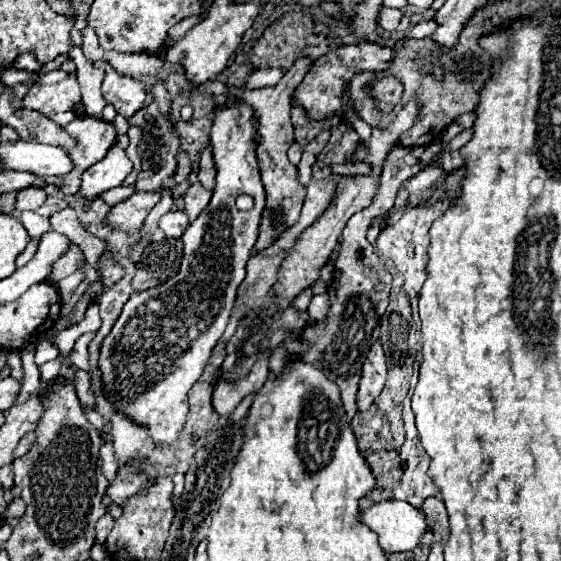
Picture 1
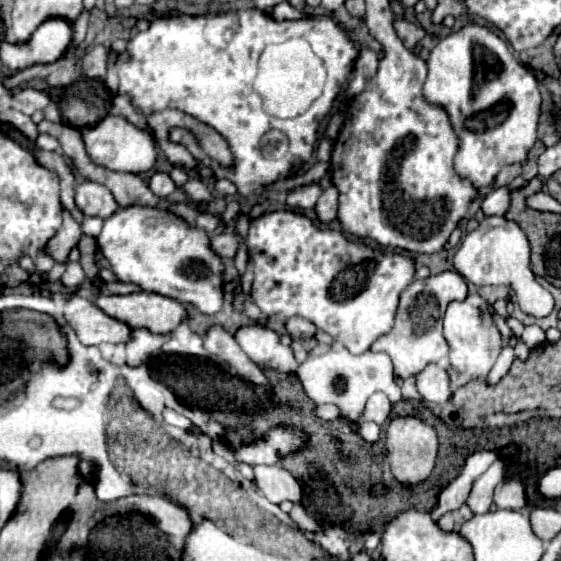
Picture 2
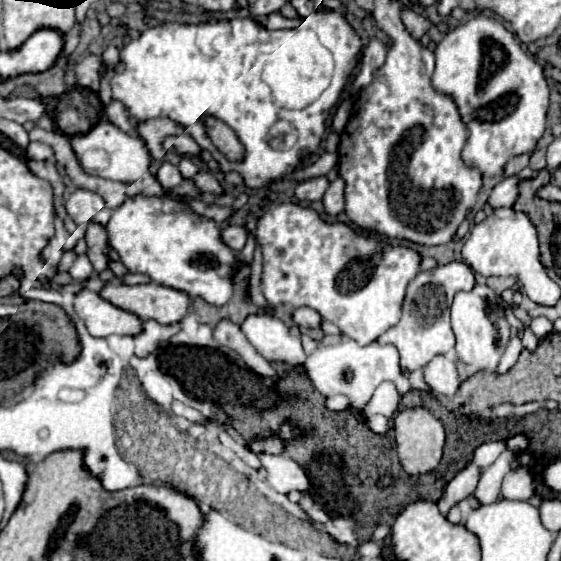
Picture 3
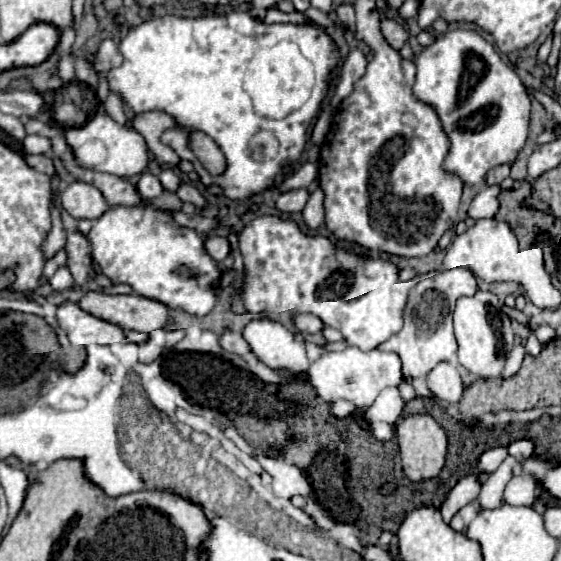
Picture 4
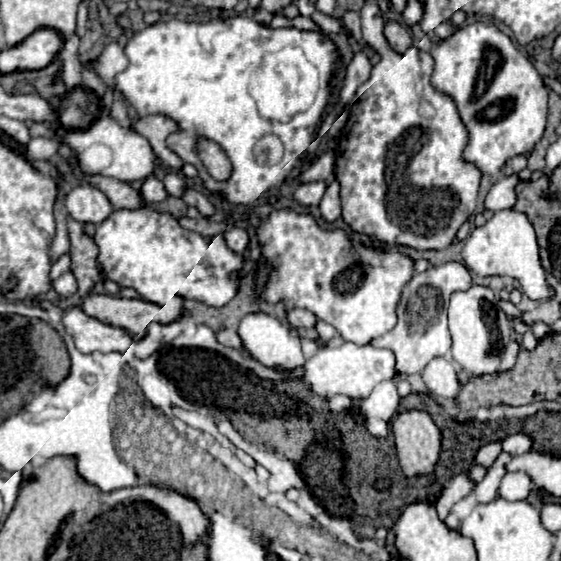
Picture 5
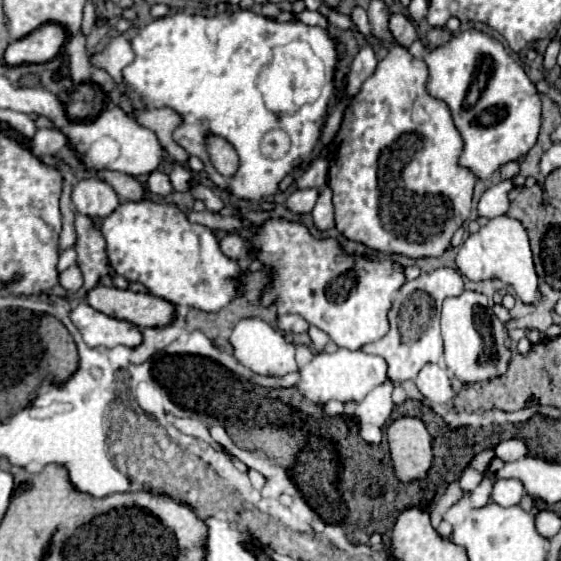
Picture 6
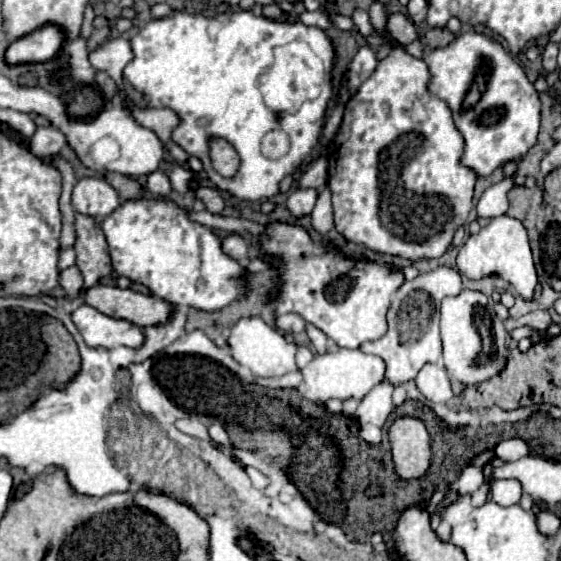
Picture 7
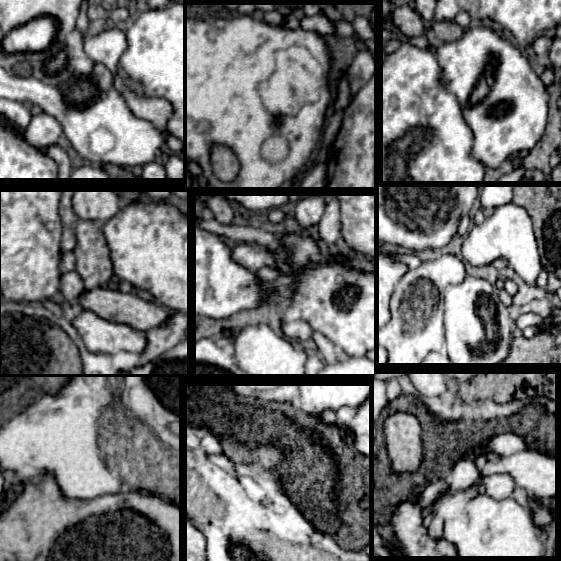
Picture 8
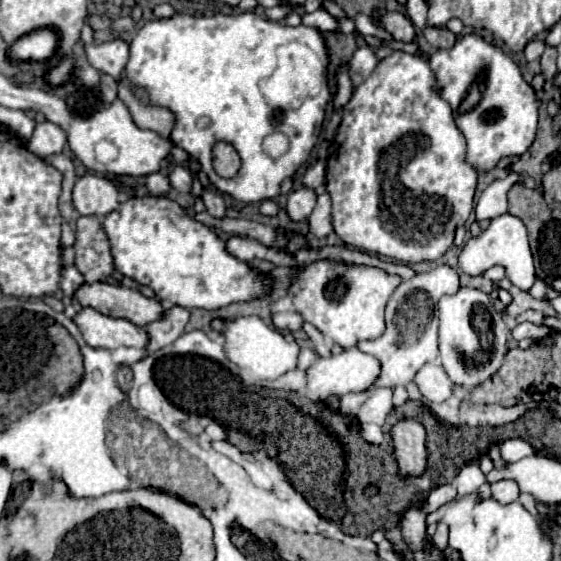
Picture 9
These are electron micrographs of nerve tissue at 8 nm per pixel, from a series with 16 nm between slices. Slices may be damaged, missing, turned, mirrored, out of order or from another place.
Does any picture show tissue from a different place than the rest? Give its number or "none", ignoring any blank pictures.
1

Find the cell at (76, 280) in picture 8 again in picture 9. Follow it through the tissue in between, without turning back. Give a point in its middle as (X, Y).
(71, 279)

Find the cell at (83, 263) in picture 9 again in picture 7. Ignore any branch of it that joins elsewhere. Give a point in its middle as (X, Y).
(93, 260)

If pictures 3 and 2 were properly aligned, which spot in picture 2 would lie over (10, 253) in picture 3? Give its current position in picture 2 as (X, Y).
(18, 244)

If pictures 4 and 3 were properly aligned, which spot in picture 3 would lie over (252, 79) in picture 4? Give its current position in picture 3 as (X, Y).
(271, 68)

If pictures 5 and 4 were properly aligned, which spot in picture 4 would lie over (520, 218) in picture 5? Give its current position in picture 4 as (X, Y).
(503, 226)

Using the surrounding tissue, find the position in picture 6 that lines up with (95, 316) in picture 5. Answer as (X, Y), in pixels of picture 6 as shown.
(101, 310)

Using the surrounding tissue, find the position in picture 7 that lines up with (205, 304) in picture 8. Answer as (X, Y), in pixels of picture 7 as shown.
(197, 296)

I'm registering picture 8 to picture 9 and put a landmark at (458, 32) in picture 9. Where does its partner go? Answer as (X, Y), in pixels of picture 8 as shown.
(466, 26)

